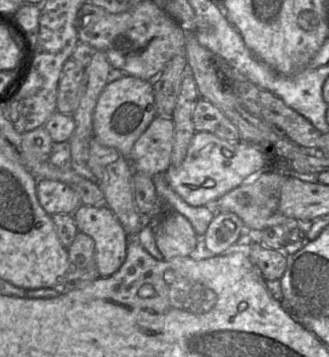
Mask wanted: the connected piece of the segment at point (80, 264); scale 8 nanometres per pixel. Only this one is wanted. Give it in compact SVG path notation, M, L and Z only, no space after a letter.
M78 232L67 251L69 267L63 281L54 287L27 290L27 297L57 297L68 290L82 288L100 278L95 259L95 243L90 236Z

